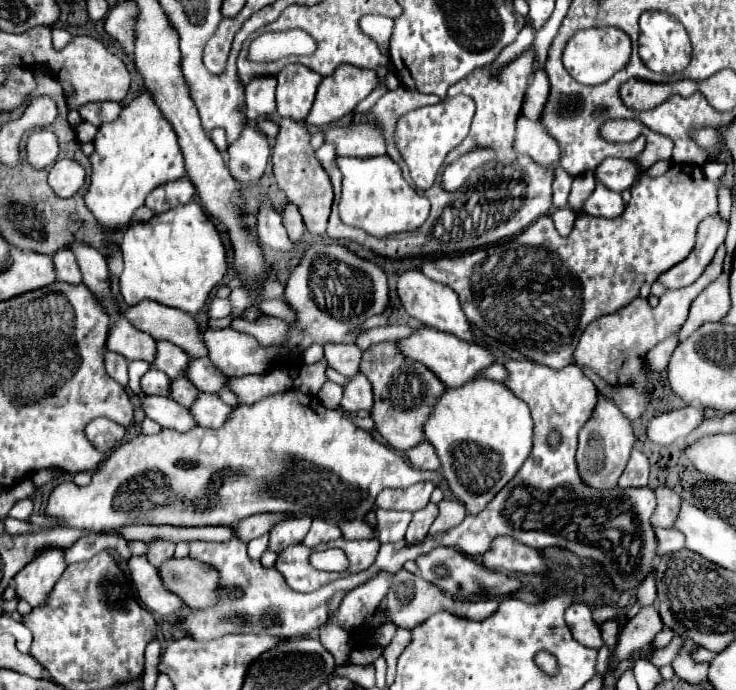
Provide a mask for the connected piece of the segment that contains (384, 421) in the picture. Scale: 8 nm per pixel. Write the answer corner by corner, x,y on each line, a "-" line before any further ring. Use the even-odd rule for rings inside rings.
383,341
367,349
361,359
361,373
373,383
375,405
373,405
371,417
377,425
377,431
383,435
383,439
397,451
407,451
423,443
425,441
423,425
427,423
437,399
447,391
445,383
425,365
407,359
401,353
401,347
397,345
397,341
-
393,375
395,375
395,403
391,395

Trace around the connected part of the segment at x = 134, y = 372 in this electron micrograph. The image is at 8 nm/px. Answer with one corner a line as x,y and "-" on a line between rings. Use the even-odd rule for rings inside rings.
129,363
129,389
137,395
137,397
145,397
145,393
141,391
141,375
145,375
149,371
147,363

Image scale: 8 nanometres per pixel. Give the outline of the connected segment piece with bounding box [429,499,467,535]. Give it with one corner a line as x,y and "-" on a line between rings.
443,499
439,503
439,517
431,525
429,533
433,533
433,535
435,533
443,533
443,531
459,525
465,519
465,515
467,515
467,511
465,511
465,507
461,507
459,501
455,501
455,499
453,501
451,499

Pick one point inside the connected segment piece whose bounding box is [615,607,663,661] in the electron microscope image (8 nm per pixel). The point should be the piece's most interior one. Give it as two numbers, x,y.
638,631

